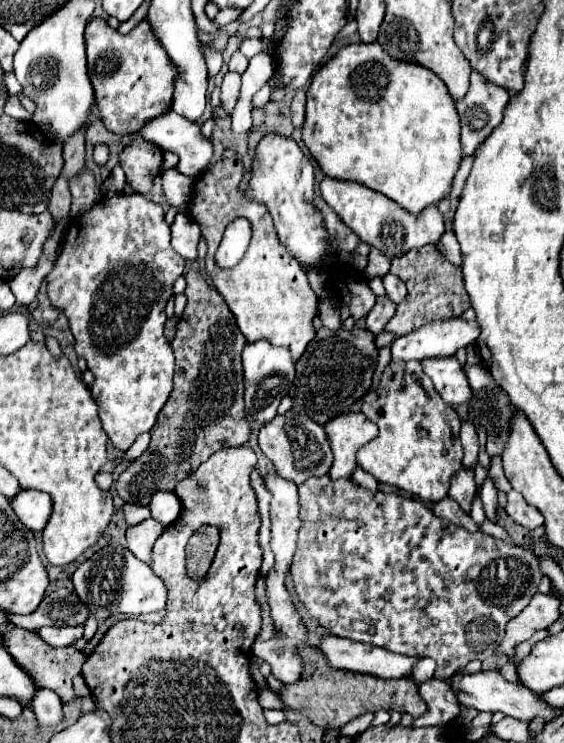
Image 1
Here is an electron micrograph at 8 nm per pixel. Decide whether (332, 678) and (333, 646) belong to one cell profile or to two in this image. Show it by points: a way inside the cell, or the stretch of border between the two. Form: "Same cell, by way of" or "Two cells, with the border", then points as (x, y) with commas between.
Two cells, with the border (318, 647), (324, 651), (324, 656), (329, 660), (331, 667), (335, 669), (374, 675), (381, 679), (411, 678)

